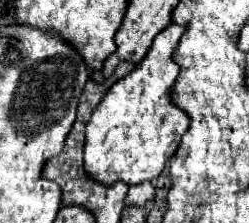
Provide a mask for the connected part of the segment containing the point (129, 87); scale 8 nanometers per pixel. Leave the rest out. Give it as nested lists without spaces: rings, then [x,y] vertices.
[[[171,23],[167,29],[163,29],[163,33],[155,37],[145,59],[127,77],[119,79],[107,91],[99,107],[93,111],[87,123],[87,141],[85,141],[85,169],[89,169],[89,177],[105,185],[111,185],[115,181],[137,185],[141,181],[155,179],[163,171],[167,159],[175,155],[183,133],[189,129],[189,117],[171,99],[171,91],[179,75],[179,67],[173,61],[173,51],[177,49],[183,33],[185,33],[185,25],[177,25],[177,23]]]

